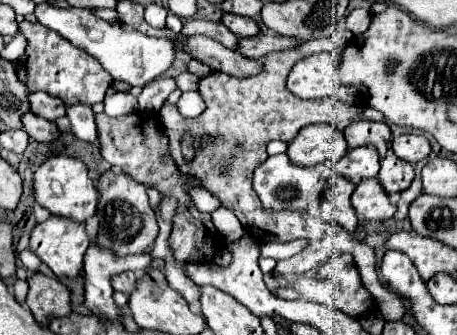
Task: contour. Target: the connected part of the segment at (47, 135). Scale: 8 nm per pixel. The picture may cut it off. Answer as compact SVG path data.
M32 112L24 114L22 118L22 124L24 124L24 130L28 132L28 136L32 136L34 140L38 142L52 142L56 138L60 138L60 130L54 122L50 120L44 120Z

